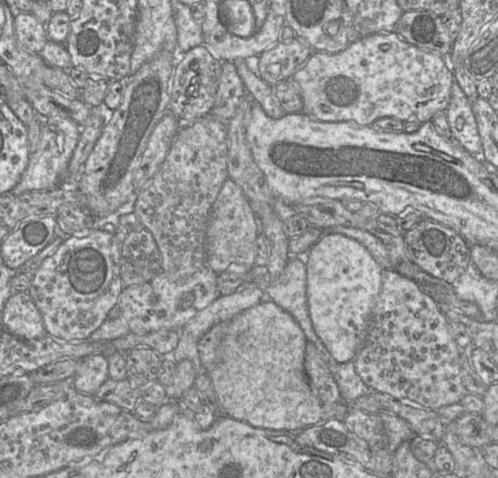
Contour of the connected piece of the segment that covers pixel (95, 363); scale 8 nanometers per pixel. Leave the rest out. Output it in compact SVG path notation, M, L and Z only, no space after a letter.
M92 354L80 360L79 367L72 377L72 385L77 391L94 395L108 378L107 356Z

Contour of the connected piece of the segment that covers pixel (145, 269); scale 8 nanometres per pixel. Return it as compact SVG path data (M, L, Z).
M132 230L121 244L120 275L123 286L138 285L162 272L162 256L151 232Z

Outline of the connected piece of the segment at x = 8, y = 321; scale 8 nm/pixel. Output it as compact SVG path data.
M28 291L13 292L4 305L2 325L11 334L26 340L43 337L44 321Z

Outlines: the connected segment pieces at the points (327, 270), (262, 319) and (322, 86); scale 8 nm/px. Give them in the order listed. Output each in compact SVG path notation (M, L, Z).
M342 233L323 234L305 256L313 328L337 363L353 361L369 331L383 269L365 246Z
M266 297L232 318L215 359L205 370L211 378L221 411L255 427L287 432L332 419L344 421L348 404L341 400L337 405L323 405L309 384L304 368L306 344L307 338L291 314Z
M393 31L365 36L338 53L315 51L291 80L299 89L304 103L302 112L307 115L324 122L351 121L360 126L372 126L383 117L394 117L402 122L415 119L424 123L431 120L437 112L447 109L454 74L446 57L422 50Z

